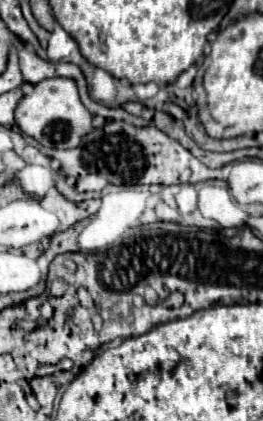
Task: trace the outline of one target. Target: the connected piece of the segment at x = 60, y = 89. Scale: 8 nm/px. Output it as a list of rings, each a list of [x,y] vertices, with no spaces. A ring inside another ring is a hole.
[[[54,77],[34,85],[34,91],[24,95],[16,105],[16,123],[22,133],[34,137],[44,147],[56,149],[78,147],[80,139],[92,131],[92,115],[80,101],[76,81],[68,81],[66,77]]]

